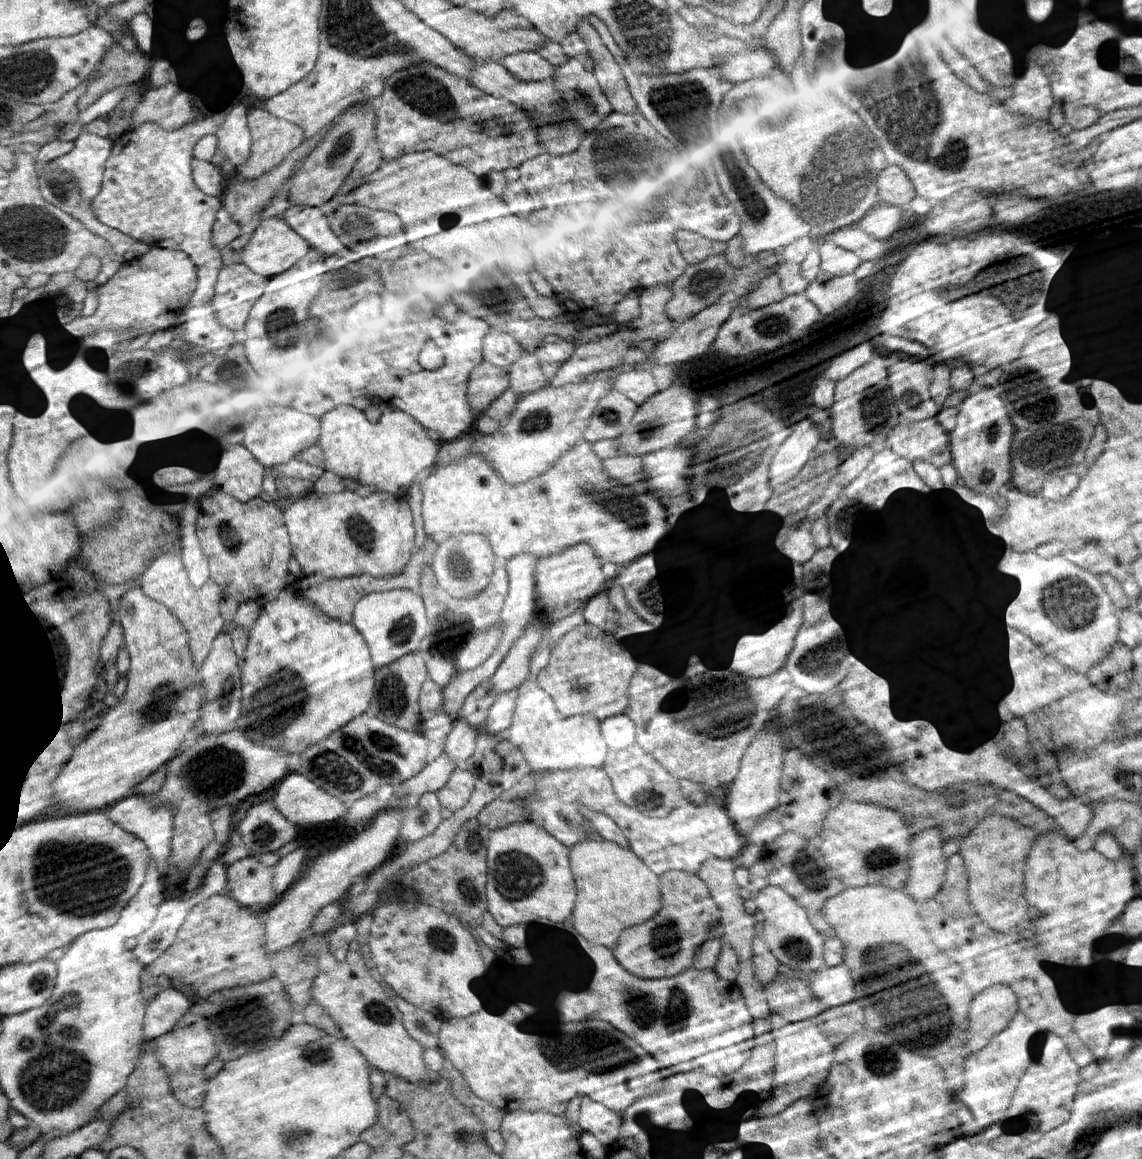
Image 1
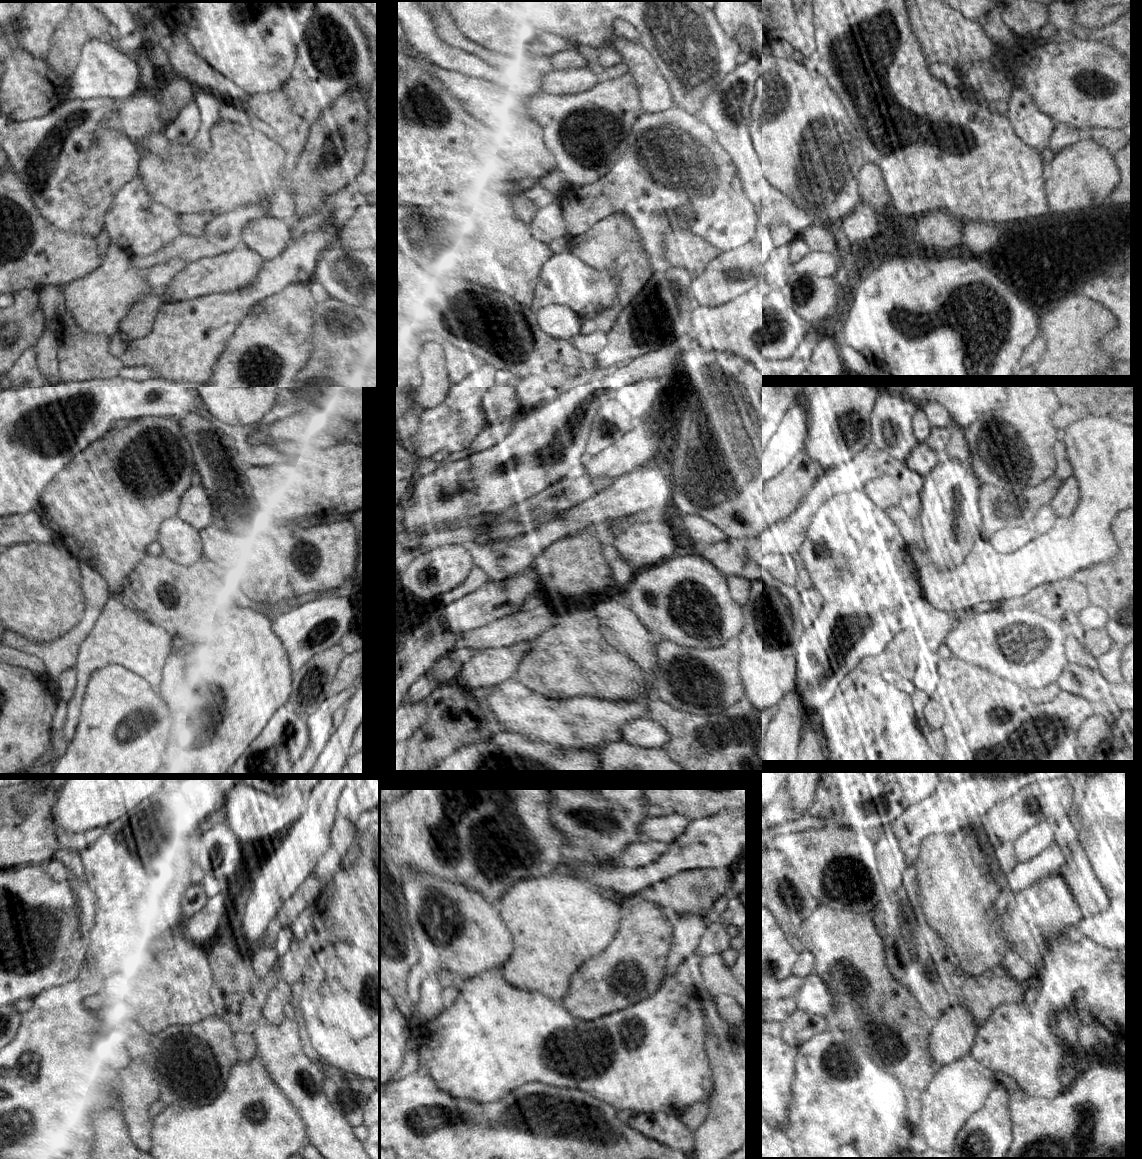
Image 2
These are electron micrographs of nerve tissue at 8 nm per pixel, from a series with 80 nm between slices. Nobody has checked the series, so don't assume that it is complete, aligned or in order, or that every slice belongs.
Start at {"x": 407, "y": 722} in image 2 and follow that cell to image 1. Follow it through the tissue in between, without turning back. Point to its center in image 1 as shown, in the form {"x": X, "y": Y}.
{"x": 432, "y": 778}

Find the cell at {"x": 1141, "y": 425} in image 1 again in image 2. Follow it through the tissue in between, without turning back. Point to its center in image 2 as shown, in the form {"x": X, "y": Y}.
{"x": 1116, "y": 467}

